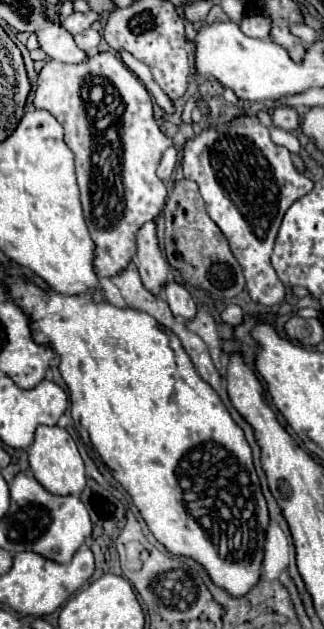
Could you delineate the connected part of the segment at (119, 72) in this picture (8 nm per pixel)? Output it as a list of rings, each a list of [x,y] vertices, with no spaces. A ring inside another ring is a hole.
[[[98,52],[80,64],[62,64],[50,60],[40,70],[36,84],[38,88],[34,92],[32,104],[40,110],[48,110],[64,126],[66,144],[78,158],[76,176],[84,220],[90,230],[90,238],[96,244],[94,272],[100,278],[112,278],[136,258],[136,230],[140,230],[144,222],[158,218],[158,214],[162,212],[168,190],[156,176],[156,168],[164,150],[172,146],[172,140],[164,136],[154,122],[154,110],[148,90],[114,52]],[[104,148],[110,148],[110,154],[96,154]]]

